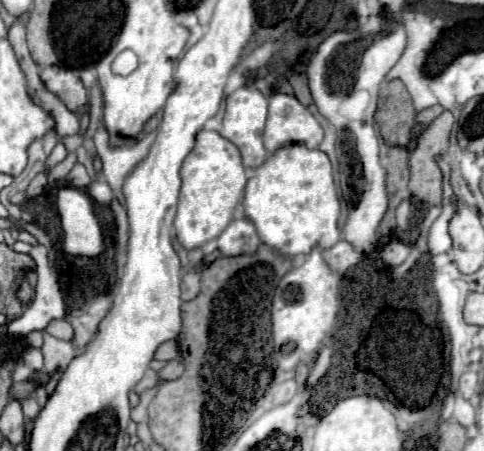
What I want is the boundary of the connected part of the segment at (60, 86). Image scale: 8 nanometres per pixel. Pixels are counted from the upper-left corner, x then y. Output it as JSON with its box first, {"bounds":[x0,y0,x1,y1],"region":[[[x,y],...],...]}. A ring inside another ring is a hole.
{"bounds":[43,67,87,111],"region":[[[47,67],[43,69],[43,81],[49,91],[55,91],[57,97],[71,109],[71,111],[83,111],[87,103],[87,91],[81,83],[81,79],[65,67]]]}

